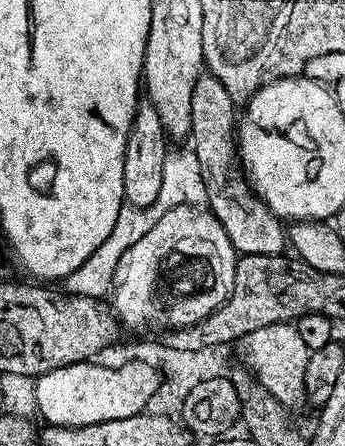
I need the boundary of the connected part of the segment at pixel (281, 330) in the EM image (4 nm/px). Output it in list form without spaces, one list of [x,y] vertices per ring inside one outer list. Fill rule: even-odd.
[[[289,322],[280,324],[268,324],[268,328],[256,328],[254,334],[241,339],[240,347],[246,353],[248,368],[280,404],[287,408],[295,408],[301,402],[307,401],[306,385],[304,384],[304,372],[308,368],[310,359],[310,349],[308,344],[304,344],[304,339],[300,337],[297,325]]]

